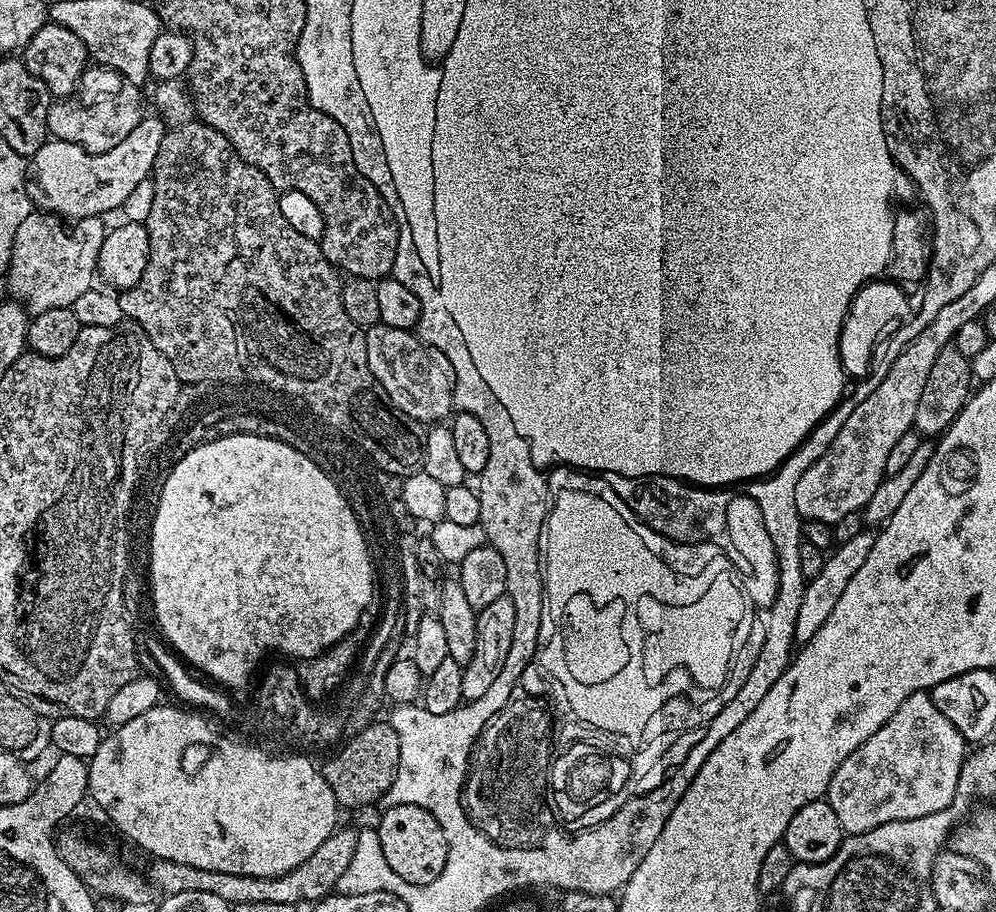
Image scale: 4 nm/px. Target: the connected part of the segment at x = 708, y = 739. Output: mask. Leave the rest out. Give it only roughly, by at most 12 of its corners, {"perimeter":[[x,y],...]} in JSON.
{"perimeter":[[797,467],[746,492],[762,508],[780,575],[764,641],[736,695],[683,753],[692,780],[793,659],[806,583]]}

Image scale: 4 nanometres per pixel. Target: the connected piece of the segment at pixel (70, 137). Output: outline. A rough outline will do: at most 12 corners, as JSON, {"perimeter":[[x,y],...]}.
{"perimeter":[[141,89],[48,107],[48,131],[87,152],[114,150],[146,115]]}

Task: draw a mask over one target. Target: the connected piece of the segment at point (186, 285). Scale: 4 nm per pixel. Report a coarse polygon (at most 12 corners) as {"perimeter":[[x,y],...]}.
{"perimeter":[[198,118],[150,177],[119,293],[181,385],[300,392],[384,472],[425,425],[370,370],[342,276]]}

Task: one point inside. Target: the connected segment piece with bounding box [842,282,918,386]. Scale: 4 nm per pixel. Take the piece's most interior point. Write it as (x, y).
(877, 303)

